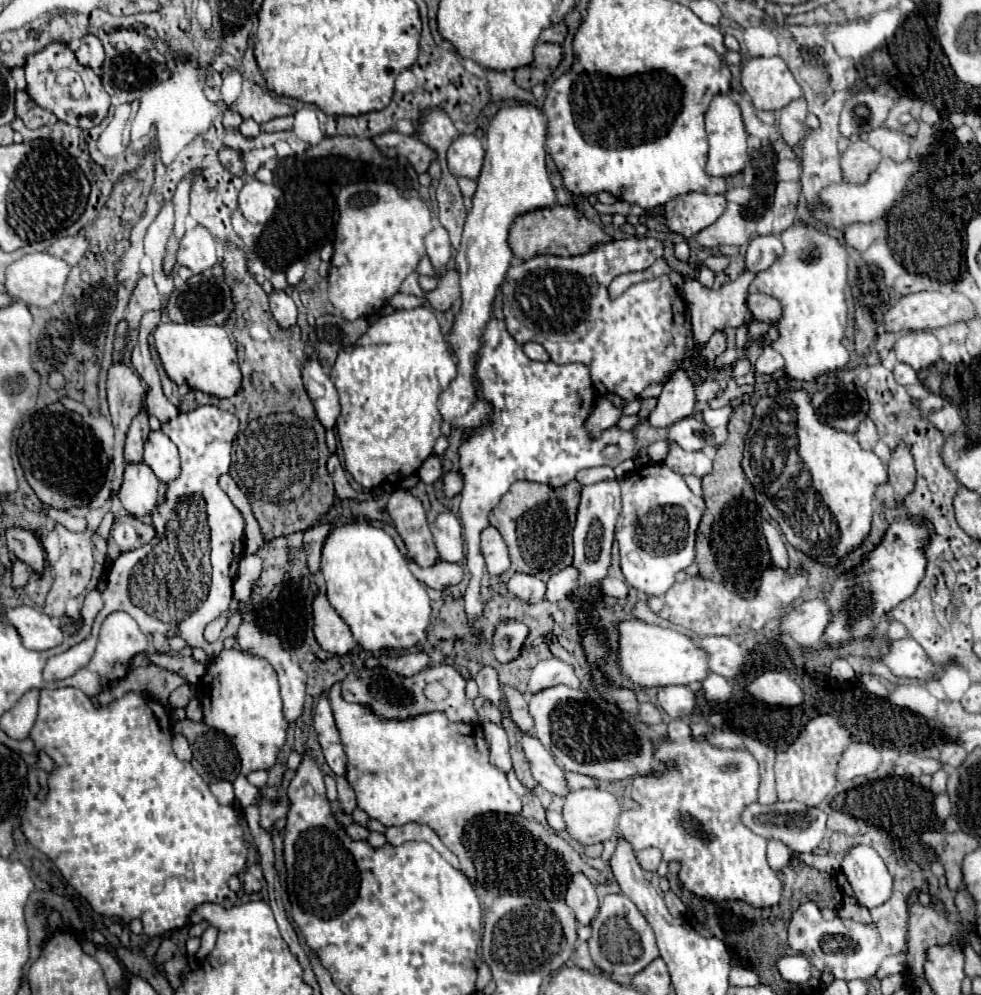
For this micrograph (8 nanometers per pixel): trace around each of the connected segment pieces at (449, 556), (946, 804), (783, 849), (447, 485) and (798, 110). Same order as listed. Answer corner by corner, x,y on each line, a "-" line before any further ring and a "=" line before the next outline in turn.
444,511
436,517
436,529
432,529
438,553
448,563
462,561
462,525
452,511
=
946,793
936,795
936,799
934,799
934,809
936,809
936,815
938,815
942,821
946,821
946,819
950,817
950,799
948,799
=
768,839
768,863
774,871
780,871
782,867
786,867
792,859
792,849
788,845
784,845
778,839
=
446,473
444,475
444,495
454,497
462,491
462,475
460,473
=
796,99
792,103
788,103
784,109
780,109
778,113
778,125
780,125
780,133
784,137
784,141
794,147
798,145
804,135
806,135
806,129
804,129
804,119
806,119
806,99

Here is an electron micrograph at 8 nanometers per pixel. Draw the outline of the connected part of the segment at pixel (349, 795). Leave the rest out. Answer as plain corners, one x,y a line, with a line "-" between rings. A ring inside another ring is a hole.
336,777
336,785
338,785
338,807
342,813
352,813
356,809
356,795
352,791
352,787
348,785
346,777

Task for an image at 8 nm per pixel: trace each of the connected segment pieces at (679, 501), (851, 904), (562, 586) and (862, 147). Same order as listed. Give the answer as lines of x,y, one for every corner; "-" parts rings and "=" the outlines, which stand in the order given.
664,463
640,467
620,479
622,513
616,523
616,541
620,547
620,567
626,581
646,595
666,593
678,571
694,563
694,539
700,515
704,513
702,497
696,497
684,479
=
844,897
842,905
838,909
838,915
850,917
850,919
860,919
864,923
868,923
868,919
870,919
870,911
866,907
860,907
854,897
=
570,565
570,567
566,567
560,573
550,577
548,589
546,589
546,599
548,601
566,599
572,591
576,591
580,587
582,587
582,583
580,583
580,569
=
854,139
842,153
842,175
850,183
864,183
880,159
880,151
870,147
864,139

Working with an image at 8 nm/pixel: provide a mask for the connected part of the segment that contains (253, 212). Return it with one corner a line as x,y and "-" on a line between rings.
250,179
246,181
238,195
238,207
250,223
264,225
272,217
280,197
282,197
280,187
262,183
258,179

